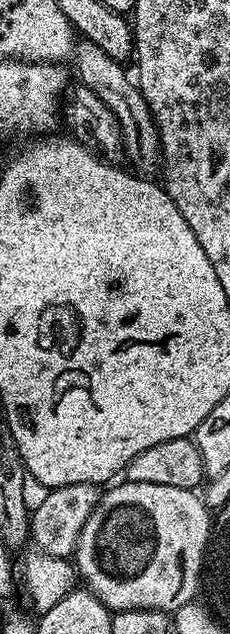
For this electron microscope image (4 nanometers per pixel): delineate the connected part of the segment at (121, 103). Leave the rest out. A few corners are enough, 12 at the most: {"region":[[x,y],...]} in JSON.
{"region":[[79,39],[79,83],[118,118],[125,155],[148,168],[160,136],[139,85],[96,43]]}

